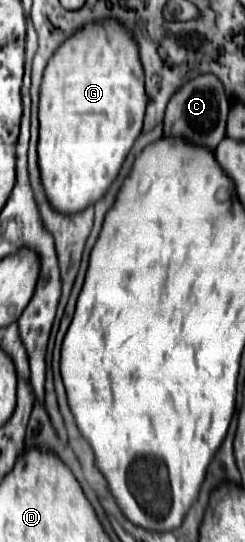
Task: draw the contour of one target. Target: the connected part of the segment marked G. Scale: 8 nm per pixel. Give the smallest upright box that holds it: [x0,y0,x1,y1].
[39,19,147,213]

